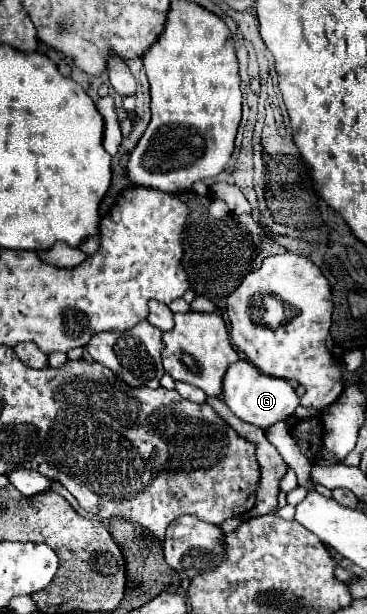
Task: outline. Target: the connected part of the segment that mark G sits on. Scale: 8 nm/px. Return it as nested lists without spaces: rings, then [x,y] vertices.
[[[240,359],[228,367],[224,375],[222,399],[238,419],[242,419],[244,423],[252,423],[260,429],[268,429],[270,425],[288,419],[298,407],[298,395],[286,379],[264,375],[246,359]]]

